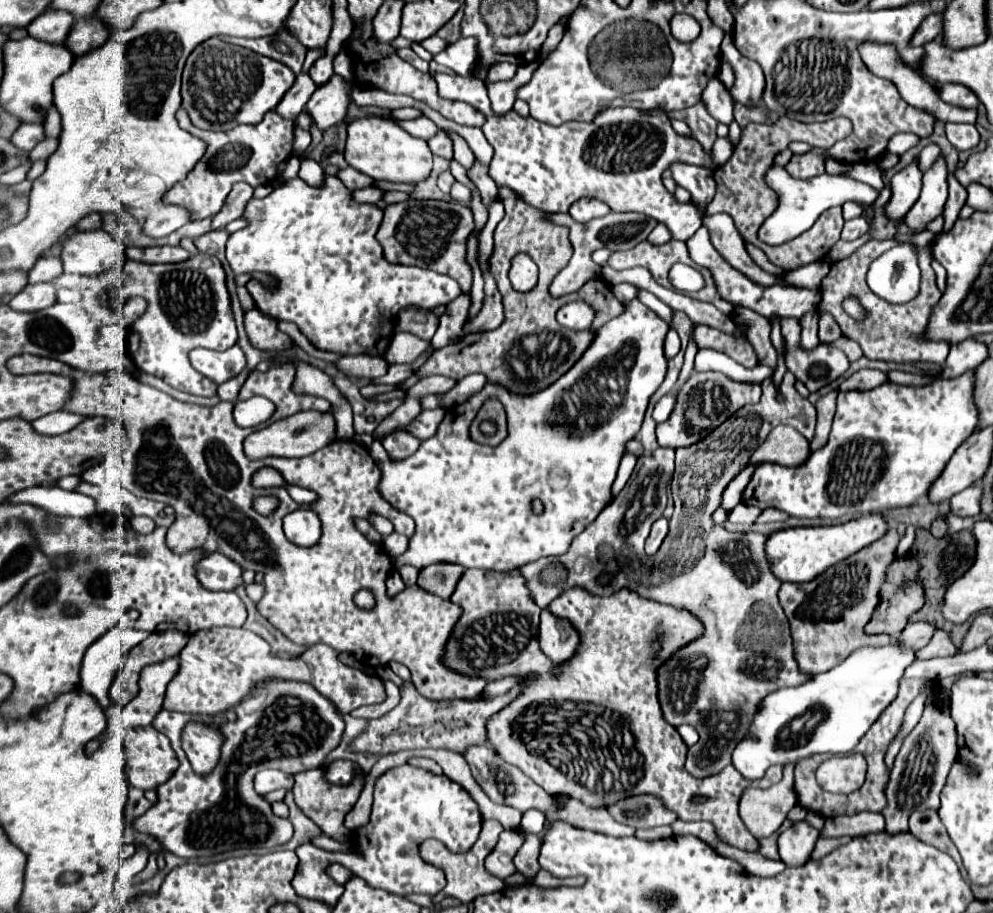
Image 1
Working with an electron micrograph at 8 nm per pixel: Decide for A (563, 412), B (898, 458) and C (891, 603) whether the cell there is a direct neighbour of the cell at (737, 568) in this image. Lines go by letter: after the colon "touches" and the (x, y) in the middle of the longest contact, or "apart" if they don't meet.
A: touches (571, 539)
B: touches (831, 425)
C: apart

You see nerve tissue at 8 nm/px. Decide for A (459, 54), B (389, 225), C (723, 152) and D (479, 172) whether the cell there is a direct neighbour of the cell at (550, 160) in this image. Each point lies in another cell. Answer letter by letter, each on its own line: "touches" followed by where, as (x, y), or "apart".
A: touches (461, 75)
B: apart
C: touches (711, 161)
D: touches (491, 178)

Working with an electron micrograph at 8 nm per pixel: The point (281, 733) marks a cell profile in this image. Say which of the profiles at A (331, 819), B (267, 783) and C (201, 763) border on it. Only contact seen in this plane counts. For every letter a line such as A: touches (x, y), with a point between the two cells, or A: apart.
A: touches (308, 770)
B: touches (266, 769)
C: touches (186, 754)

